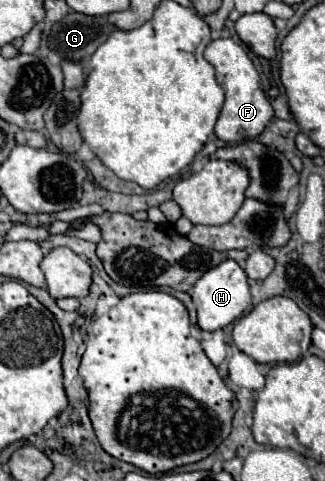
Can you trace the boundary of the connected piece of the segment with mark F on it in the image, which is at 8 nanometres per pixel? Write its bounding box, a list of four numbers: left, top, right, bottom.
[204,38,274,144]

